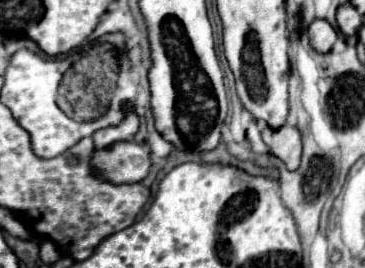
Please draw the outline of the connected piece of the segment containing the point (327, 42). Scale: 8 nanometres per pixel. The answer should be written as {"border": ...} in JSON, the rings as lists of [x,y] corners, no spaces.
{"border":[[[316,19],[310,27],[308,27],[308,33],[310,33],[310,45],[318,51],[318,53],[328,53],[338,37],[336,29],[324,21],[324,19]]]}

